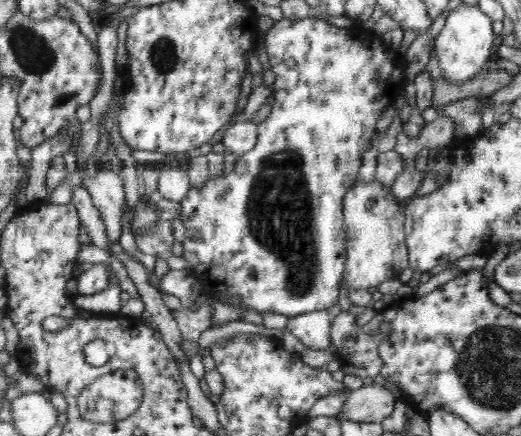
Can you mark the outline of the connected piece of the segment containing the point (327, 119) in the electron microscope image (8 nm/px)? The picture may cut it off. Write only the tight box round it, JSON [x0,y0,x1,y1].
[181,17,402,317]

